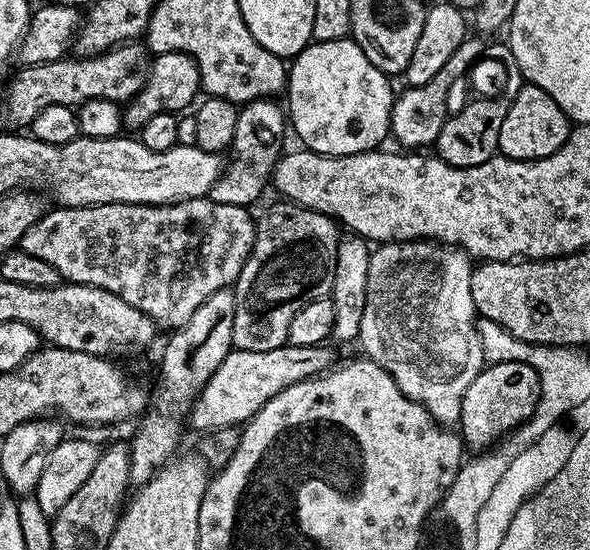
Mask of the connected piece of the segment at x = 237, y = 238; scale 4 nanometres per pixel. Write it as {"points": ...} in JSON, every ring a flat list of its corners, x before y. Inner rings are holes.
{"points":[[209,198,177,200,175,204,93,204,87,208,64,208,58,206,53,210,55,212,47,211,42,215,22,235,20,241,21,251,32,254,36,258,44,258,44,262,48,262,48,266,56,269,63,281,71,284,96,286,97,288,108,290,120,298,124,298,124,302,128,302,128,306,136,306,136,310,148,314,153,318,155,324,166,330,184,326,184,322,188,322,188,318,192,318,192,313,196,310,196,306,200,306,200,302,204,302,204,298,212,298,212,294,216,294,216,290,231,287,237,281,240,270,244,270,244,262,250,257,250,251,254,249,255,217,253,215,250,217,246,208,228,206]]}

